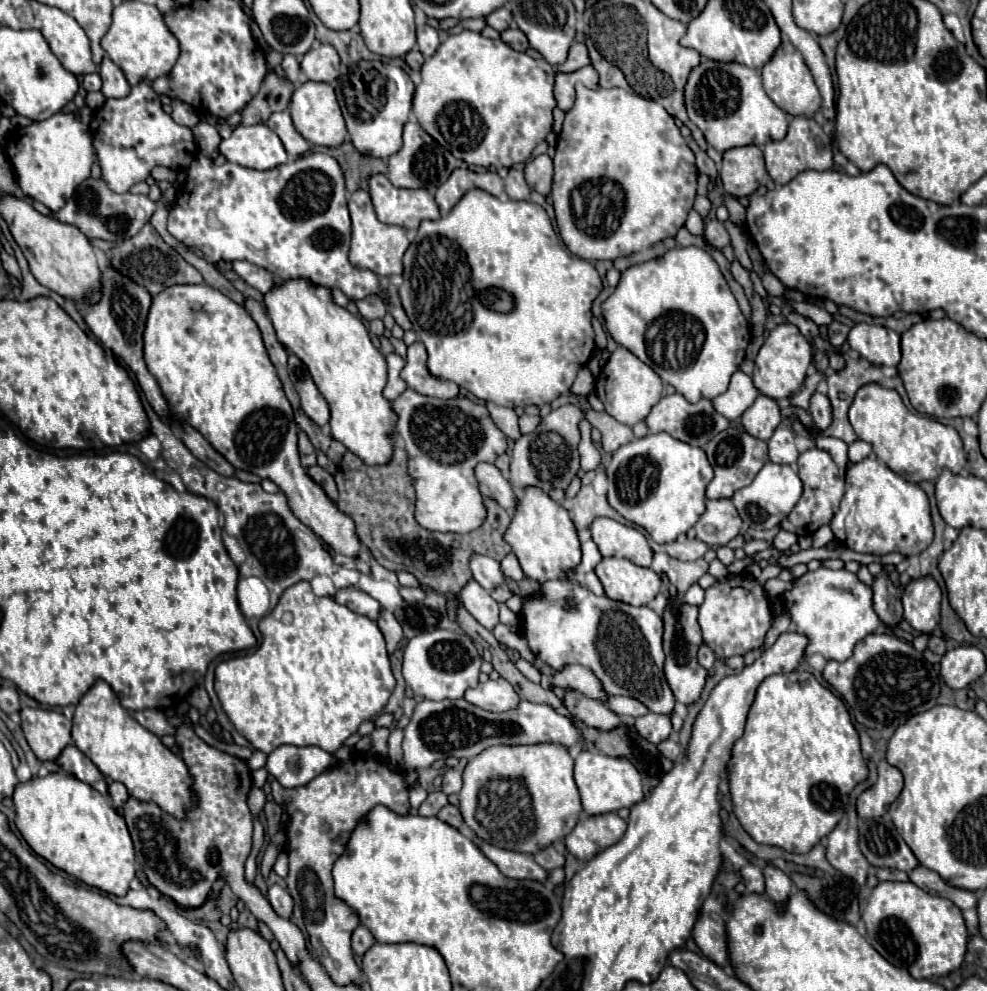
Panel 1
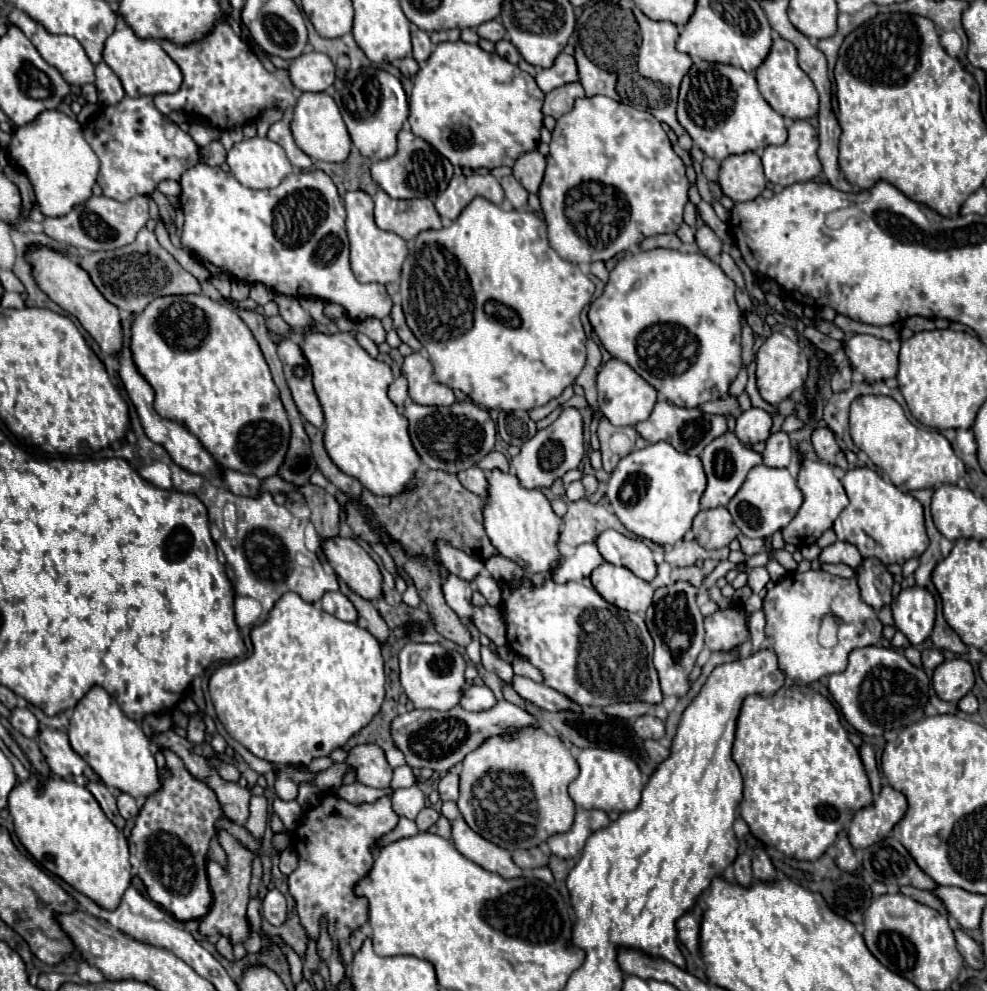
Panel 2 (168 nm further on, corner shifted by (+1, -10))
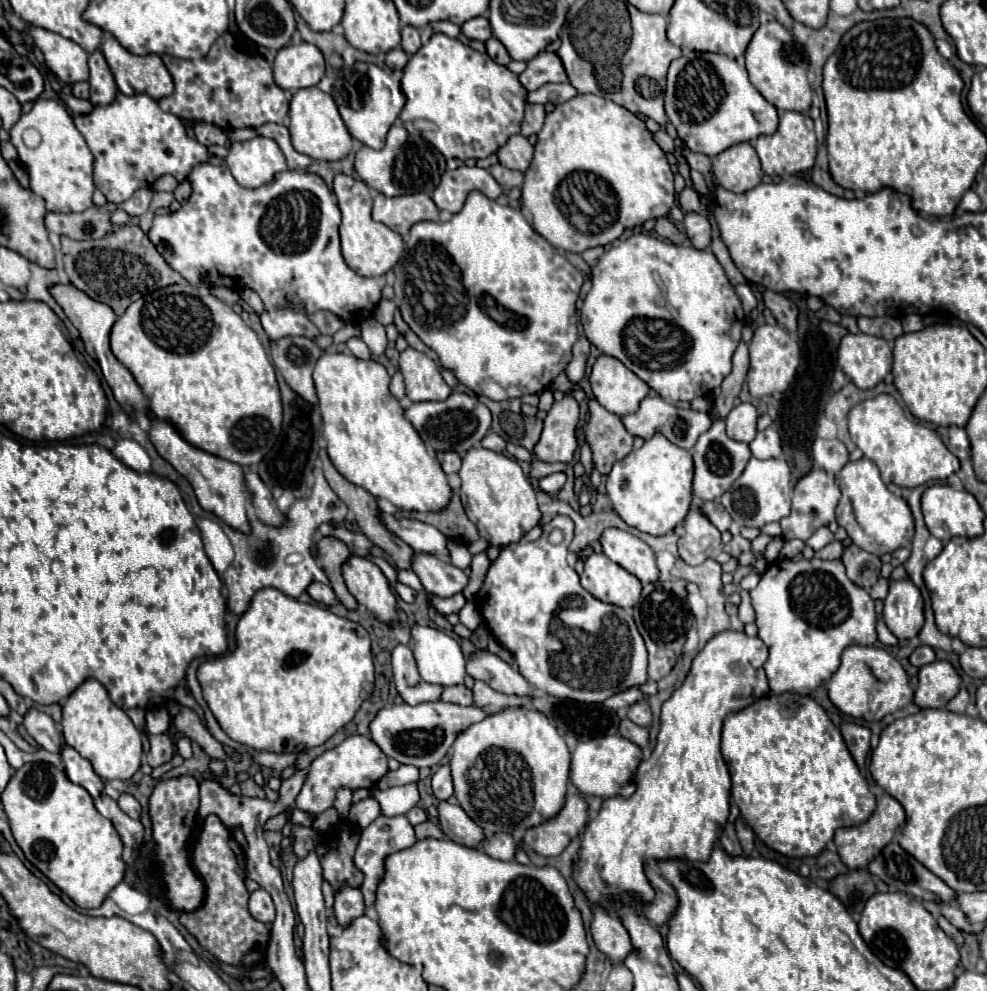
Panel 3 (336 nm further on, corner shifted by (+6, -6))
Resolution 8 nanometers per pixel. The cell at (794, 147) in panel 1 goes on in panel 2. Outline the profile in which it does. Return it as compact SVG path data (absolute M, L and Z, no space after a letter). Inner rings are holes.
M794 120L794 124L788 128L788 140L780 146L766 146L762 154L766 178L772 184L780 184L780 186L790 186L796 182L806 182L806 180L816 178L822 172L822 164L816 156L816 150L818 150L816 128L808 120Z

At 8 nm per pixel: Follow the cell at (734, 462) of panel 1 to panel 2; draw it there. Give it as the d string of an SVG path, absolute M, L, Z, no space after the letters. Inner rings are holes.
M726 430L722 436L714 438L702 450L700 460L702 460L702 466L704 466L706 478L708 478L708 486L702 494L700 508L718 508L718 506L726 506L730 502L730 498L740 490L740 486L742 486L746 474L750 472L750 468L754 468L756 464L762 462L762 456L756 450L744 446L732 430Z

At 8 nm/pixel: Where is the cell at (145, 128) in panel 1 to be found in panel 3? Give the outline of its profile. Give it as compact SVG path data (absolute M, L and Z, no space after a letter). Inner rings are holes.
M119 92L111 104L95 106L93 112L89 112L85 116L73 116L73 120L75 120L77 130L83 134L89 150L95 156L95 186L105 194L105 198L109 202L129 200L135 190L151 186L163 174L171 174L179 182L183 182L193 166L209 160L207 148L203 144L199 144L195 138L187 136L181 120L171 112L163 112L157 106L157 102L145 94L125 96Z

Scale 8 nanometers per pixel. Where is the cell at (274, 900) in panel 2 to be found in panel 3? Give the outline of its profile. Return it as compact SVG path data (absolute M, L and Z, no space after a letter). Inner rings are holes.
M263 888L255 890L249 898L249 912L255 920L263 922L263 924L269 924L273 922L273 916L275 916L275 908L273 908L273 898L269 896L269 892L265 892Z

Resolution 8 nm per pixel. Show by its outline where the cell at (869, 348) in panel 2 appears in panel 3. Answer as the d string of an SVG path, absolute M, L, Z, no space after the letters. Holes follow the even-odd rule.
M845 334L839 352L839 366L855 386L867 390L877 386L889 372L893 350L885 338L869 334Z

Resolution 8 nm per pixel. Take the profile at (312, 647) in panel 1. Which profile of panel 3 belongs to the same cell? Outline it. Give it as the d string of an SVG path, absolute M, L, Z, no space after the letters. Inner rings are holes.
M263 588L261 592L257 592L251 600L251 606L249 610L241 616L239 624L237 624L237 650L231 652L231 654L225 654L225 656L219 656L215 660L209 660L209 662L203 662L197 670L197 680L203 688L203 698L209 706L209 710L213 712L213 716L217 718L219 726L227 732L229 738L233 738L235 742L241 742L253 750L259 750L259 752L277 752L277 754L283 754L283 752L303 752L307 748L315 748L315 746L321 746L325 744L337 730L341 730L345 724L349 724L353 720L353 716L357 714L357 710L361 708L361 704L371 696L373 692L373 656L371 656L371 638L367 634L367 630L357 624L357 622L351 622L347 618L341 618L337 614L333 614L331 610L323 608L323 606L315 606L315 604L305 604L305 602L299 602L295 598L289 598L285 596L283 592L277 592L275 588Z

